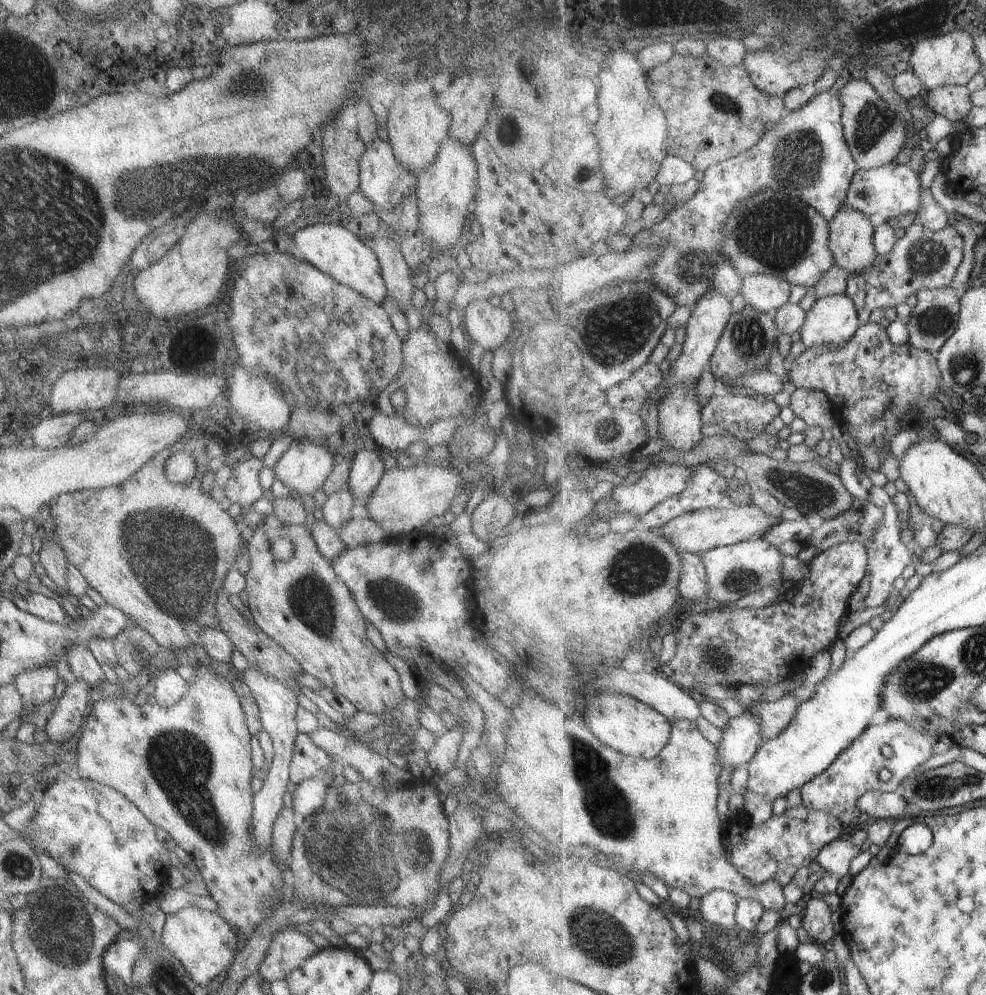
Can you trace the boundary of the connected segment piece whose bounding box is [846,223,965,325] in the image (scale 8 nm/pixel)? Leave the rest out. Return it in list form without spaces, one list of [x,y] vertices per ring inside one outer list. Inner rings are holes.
[[[918,223],[909,225],[894,247],[878,256],[871,271],[848,278],[846,294],[854,300],[859,320],[864,325],[877,308],[896,307],[907,302],[909,296],[916,296],[920,290],[949,287],[965,258],[963,246],[963,238],[954,232],[951,225],[940,231],[932,231]]]

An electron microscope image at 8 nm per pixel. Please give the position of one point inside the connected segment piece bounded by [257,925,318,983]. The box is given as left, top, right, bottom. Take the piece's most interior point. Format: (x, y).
(288, 948)

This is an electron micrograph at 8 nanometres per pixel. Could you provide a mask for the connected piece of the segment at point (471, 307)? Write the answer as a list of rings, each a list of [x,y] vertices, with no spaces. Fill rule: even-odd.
[[[487,299],[468,302],[461,314],[467,336],[485,351],[492,351],[509,336],[511,316],[501,306],[491,305]]]

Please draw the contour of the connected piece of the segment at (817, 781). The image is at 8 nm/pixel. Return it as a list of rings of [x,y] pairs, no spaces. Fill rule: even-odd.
[[[887,719],[885,723],[869,727],[865,733],[855,739],[851,746],[848,746],[825,772],[813,778],[802,786],[802,804],[808,809],[834,814],[845,826],[855,826],[858,828],[857,804],[859,798],[869,791],[881,791],[885,793],[895,793],[901,791],[902,782],[923,762],[927,762],[933,756],[933,746],[937,744],[938,735],[928,731],[918,731],[910,723],[903,719]],[[887,768],[892,777],[882,782],[879,778],[881,770]]]

